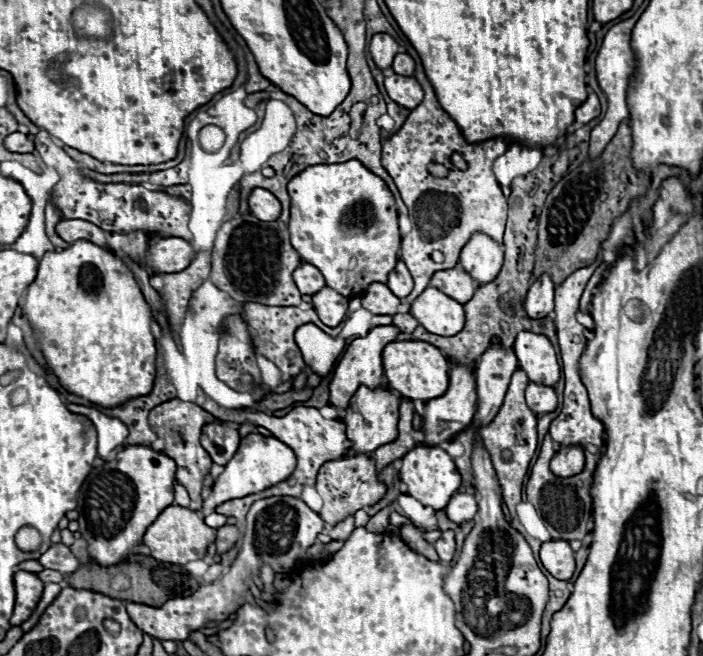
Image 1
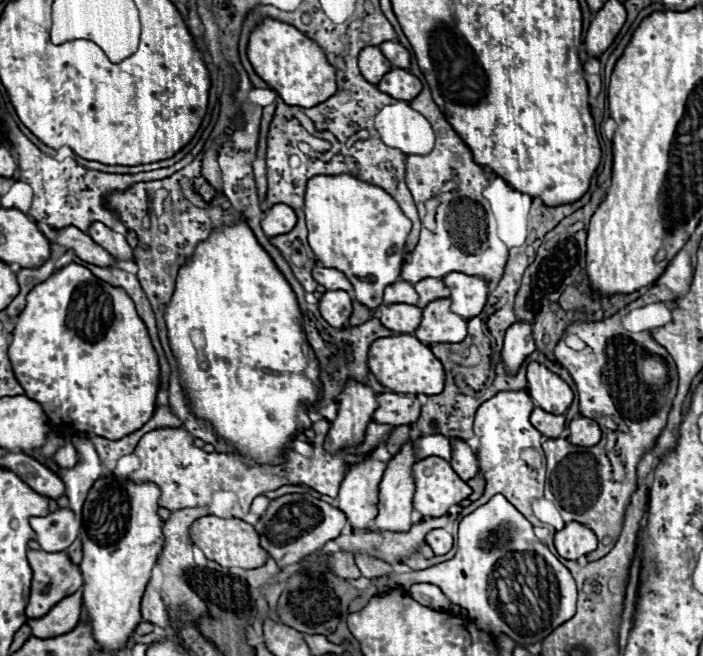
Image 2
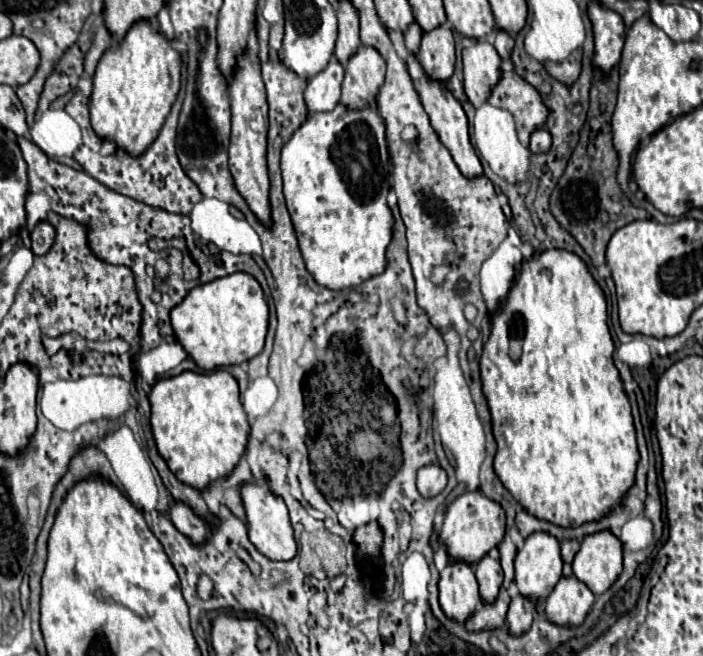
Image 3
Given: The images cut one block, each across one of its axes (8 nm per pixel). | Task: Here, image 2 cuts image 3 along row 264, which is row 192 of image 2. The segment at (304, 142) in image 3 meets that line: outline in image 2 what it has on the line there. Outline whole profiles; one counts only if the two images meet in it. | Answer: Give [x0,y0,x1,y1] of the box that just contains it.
[304,174,412,308]

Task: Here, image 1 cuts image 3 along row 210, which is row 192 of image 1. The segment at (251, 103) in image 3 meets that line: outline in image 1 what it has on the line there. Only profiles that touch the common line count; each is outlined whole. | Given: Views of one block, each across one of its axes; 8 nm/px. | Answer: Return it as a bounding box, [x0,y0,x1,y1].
[248,188,280,222]

